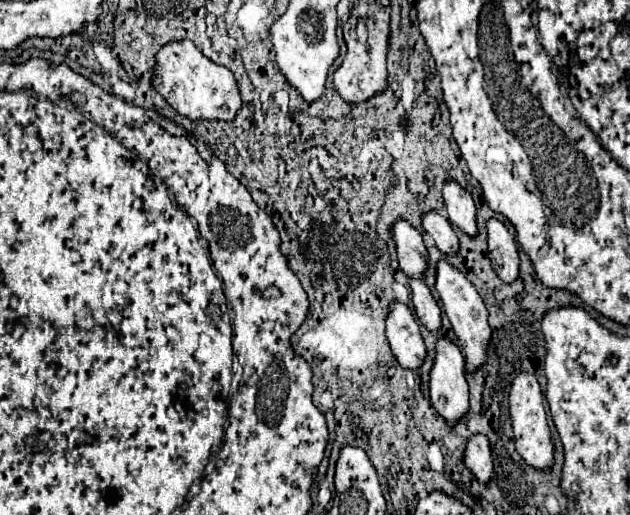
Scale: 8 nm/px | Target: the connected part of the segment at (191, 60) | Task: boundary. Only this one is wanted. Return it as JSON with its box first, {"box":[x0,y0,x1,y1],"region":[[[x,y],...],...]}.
{"box":[154,40,242,120],"region":[[[190,40],[170,42],[156,56],[154,88],[182,116],[192,120],[232,120],[242,104],[232,72],[206,58]]]}

